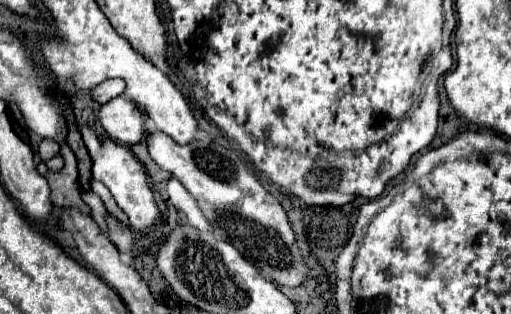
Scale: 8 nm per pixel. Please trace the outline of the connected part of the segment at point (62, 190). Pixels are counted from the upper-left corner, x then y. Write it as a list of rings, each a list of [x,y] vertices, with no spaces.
[[[67,143],[60,144],[60,153],[65,162],[63,170],[53,172],[45,166],[45,162],[41,162],[37,170],[47,178],[51,188],[51,202],[55,206],[61,206],[61,208],[73,206],[83,214],[89,214],[89,206],[81,200],[81,194],[79,194],[77,159],[71,148],[67,146]]]

